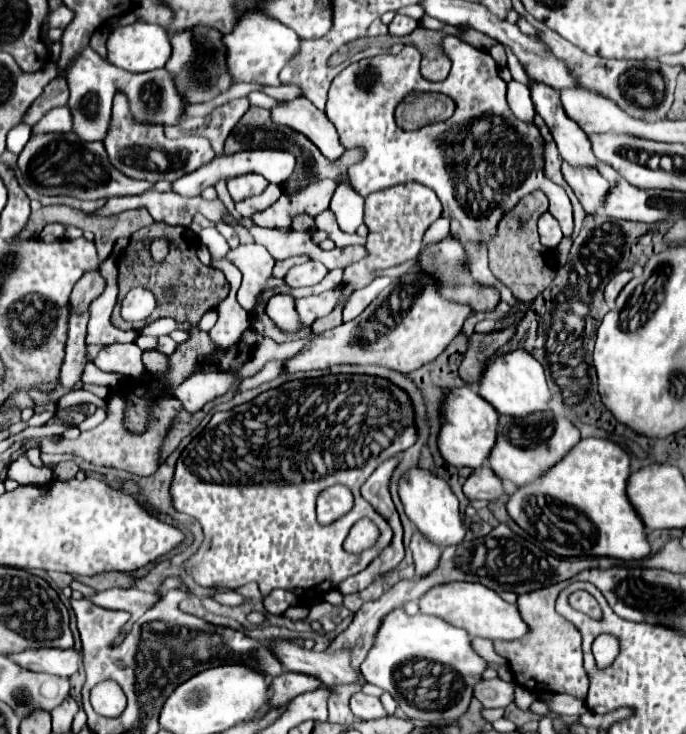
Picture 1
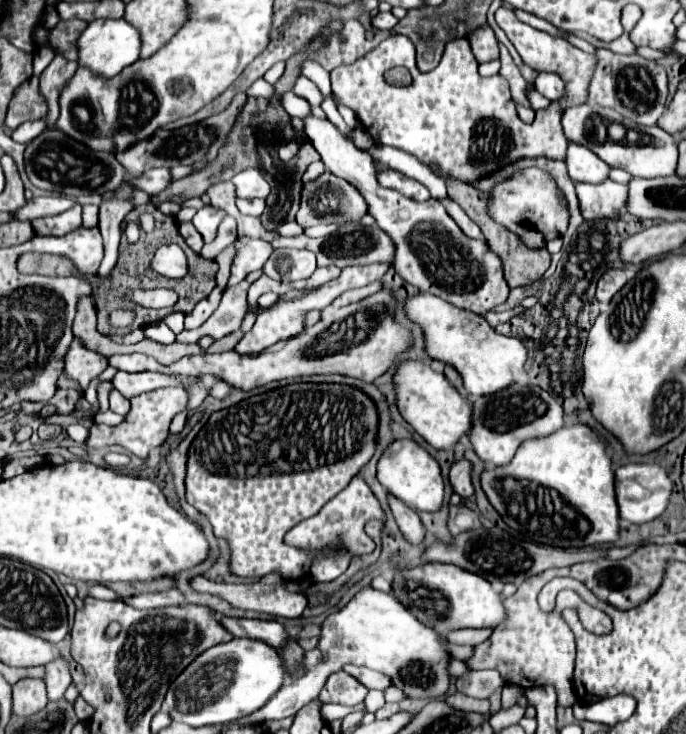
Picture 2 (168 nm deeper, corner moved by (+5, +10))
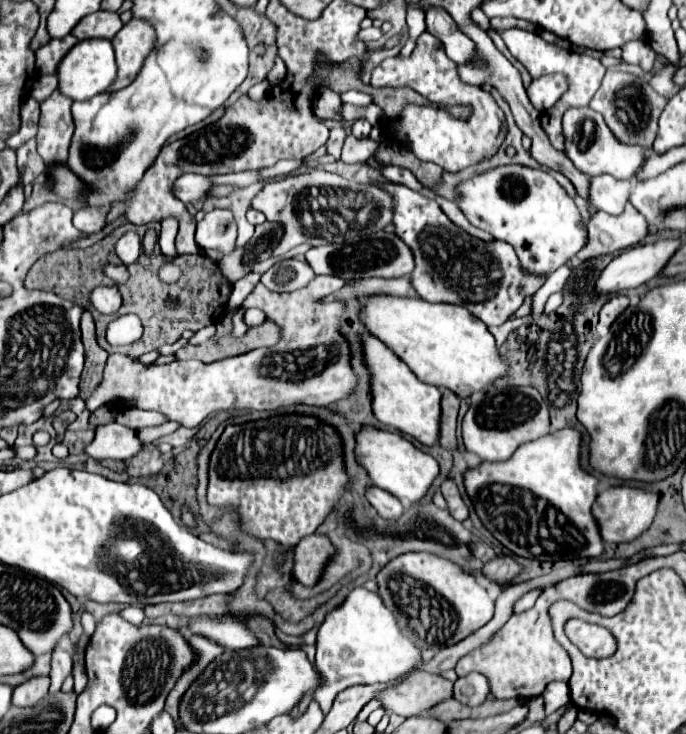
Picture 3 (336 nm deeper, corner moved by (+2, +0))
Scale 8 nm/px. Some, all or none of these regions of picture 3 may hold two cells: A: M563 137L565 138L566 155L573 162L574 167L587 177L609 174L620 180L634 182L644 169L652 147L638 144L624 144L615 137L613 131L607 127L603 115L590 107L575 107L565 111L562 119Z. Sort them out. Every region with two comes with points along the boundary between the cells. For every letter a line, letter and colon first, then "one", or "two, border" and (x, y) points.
A: one

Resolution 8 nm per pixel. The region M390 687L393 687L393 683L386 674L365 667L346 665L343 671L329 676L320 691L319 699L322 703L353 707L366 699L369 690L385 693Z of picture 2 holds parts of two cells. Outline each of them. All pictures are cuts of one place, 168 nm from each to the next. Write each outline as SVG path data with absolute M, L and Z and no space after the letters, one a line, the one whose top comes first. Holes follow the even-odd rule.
M346 665L344 671L354 676L358 682L361 682L369 690L378 690L385 693L386 689L393 687L391 678L386 677L386 674L382 674L382 672L353 665Z
M343 670L329 676L326 685L320 691L319 699L322 703L353 707L366 699L368 691L366 686Z

